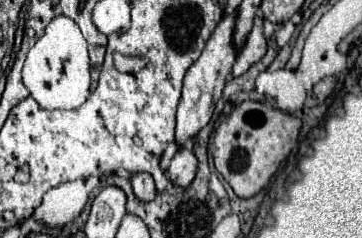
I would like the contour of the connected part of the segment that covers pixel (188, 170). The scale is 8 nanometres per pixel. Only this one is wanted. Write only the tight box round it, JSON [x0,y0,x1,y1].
[168,148,198,188]

